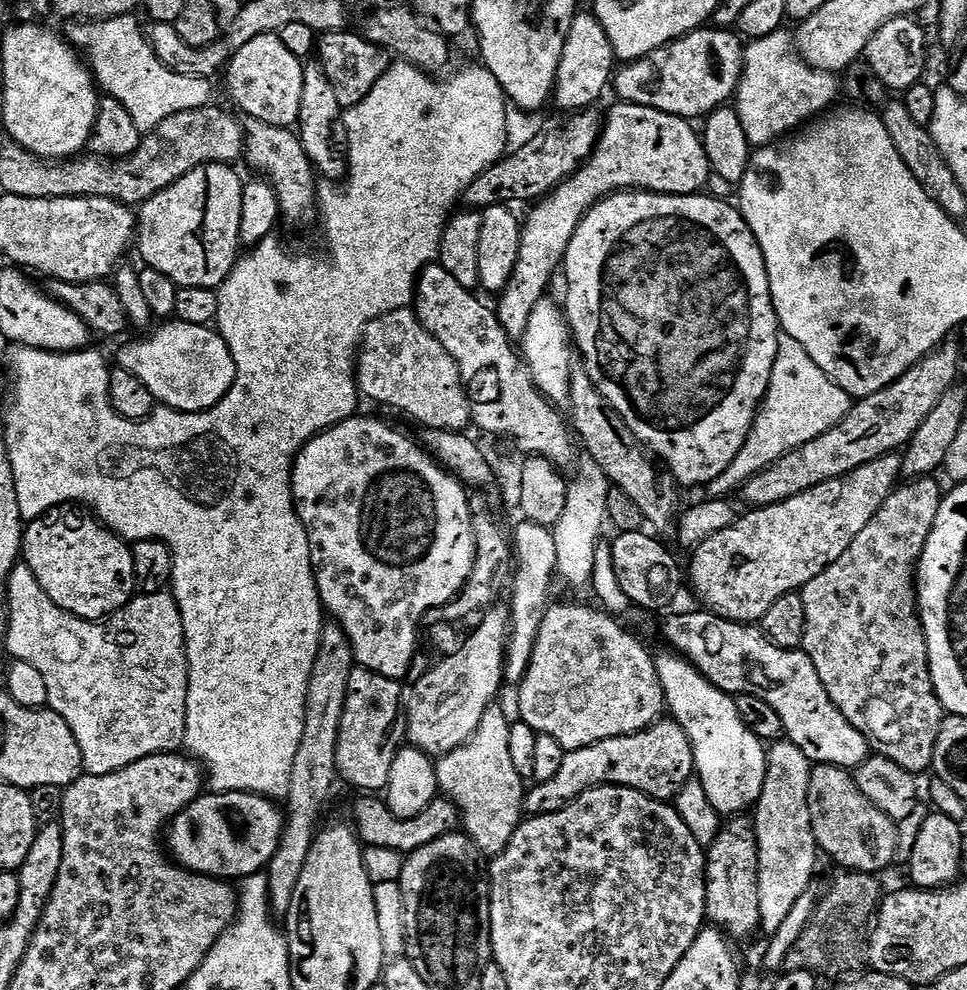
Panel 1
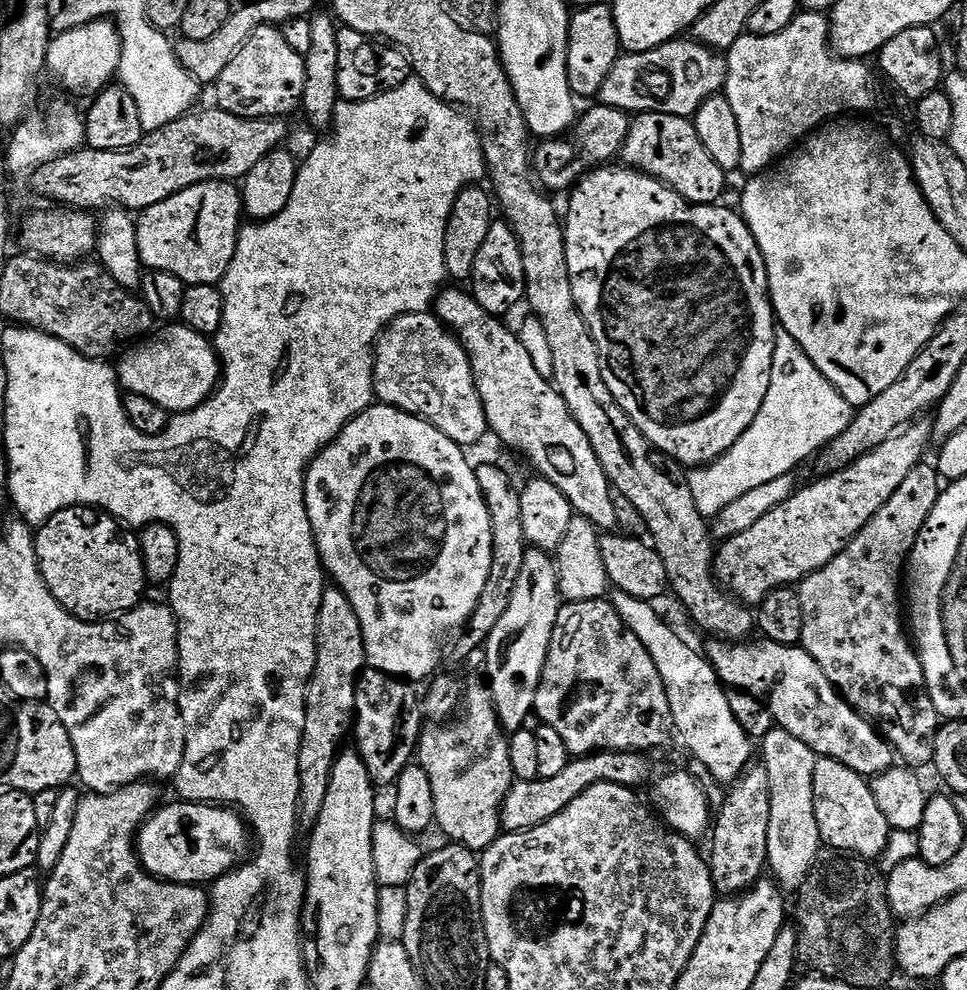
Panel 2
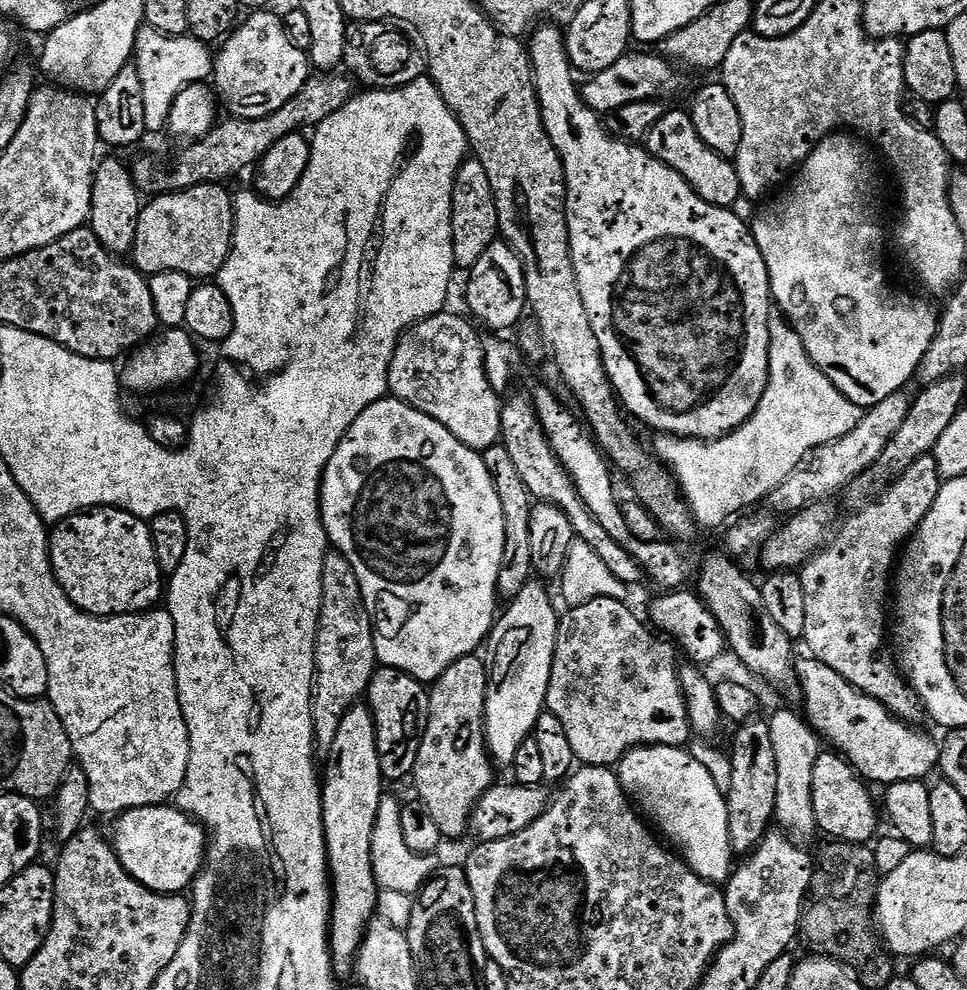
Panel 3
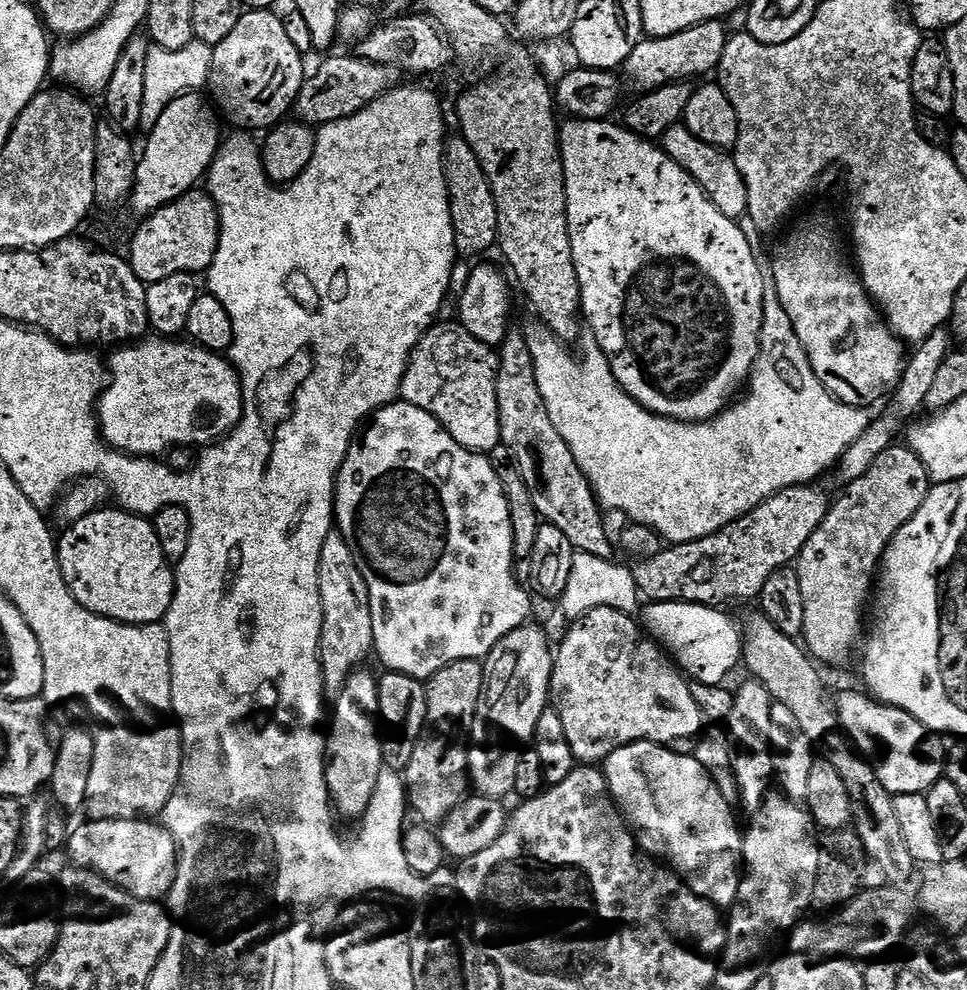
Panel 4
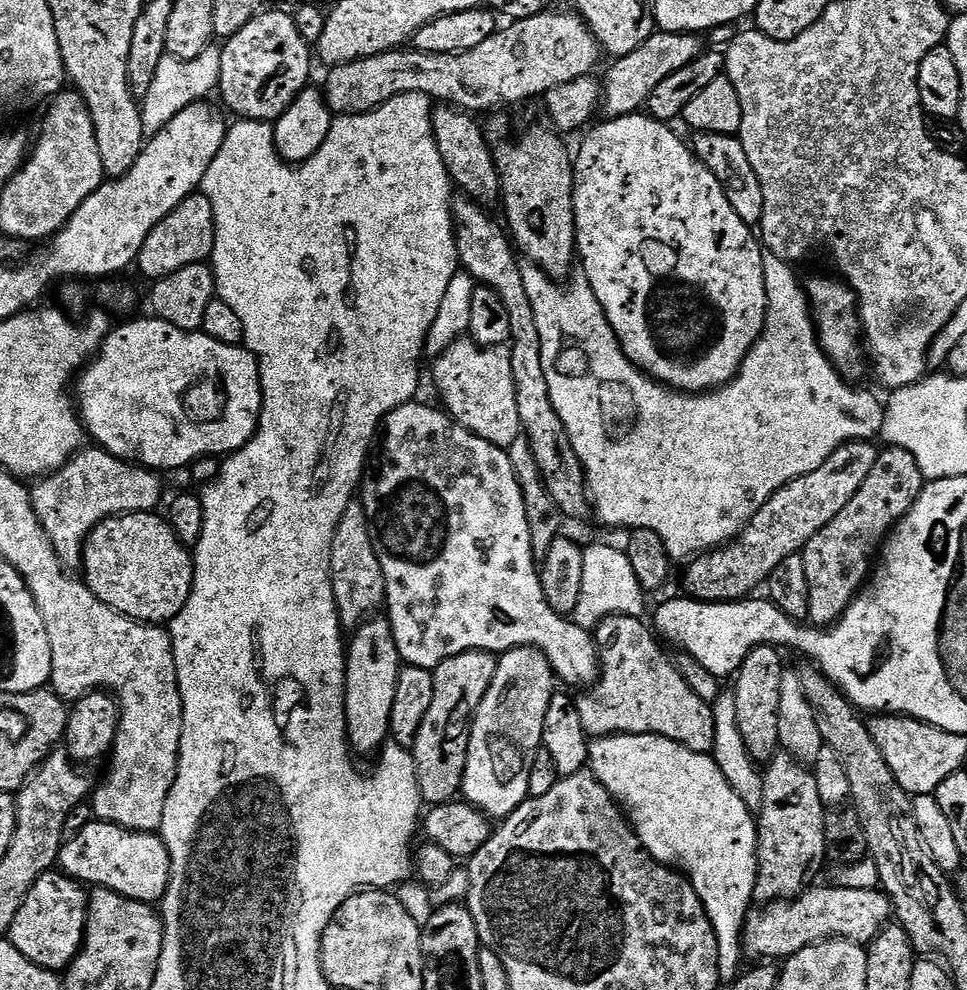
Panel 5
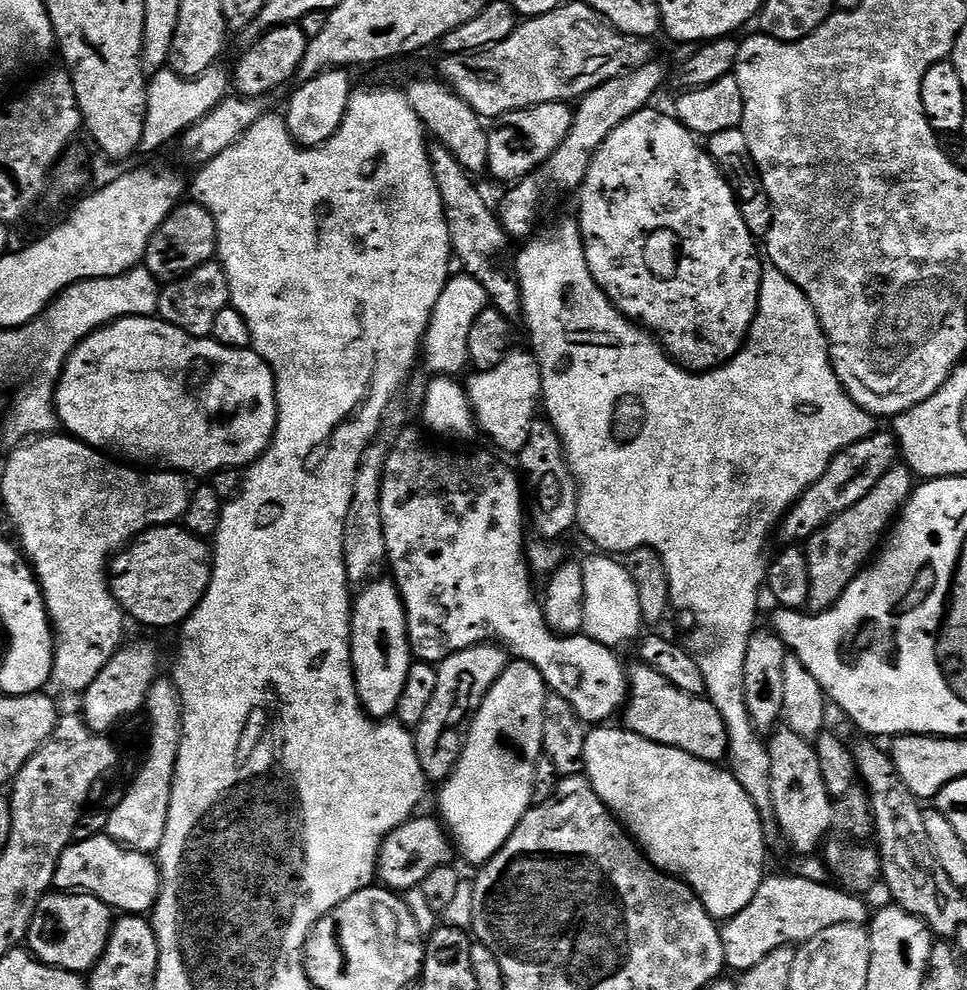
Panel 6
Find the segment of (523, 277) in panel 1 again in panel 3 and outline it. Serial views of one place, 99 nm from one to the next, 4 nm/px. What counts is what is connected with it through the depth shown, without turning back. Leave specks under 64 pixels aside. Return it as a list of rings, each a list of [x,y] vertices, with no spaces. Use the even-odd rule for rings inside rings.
[[[665,111],[664,117],[656,124],[646,141],[648,152],[661,160],[670,170],[682,174],[682,178],[703,200],[719,208],[731,209],[736,199],[741,199],[740,179],[735,163],[729,157],[718,154],[698,138],[694,122],[687,111]]]

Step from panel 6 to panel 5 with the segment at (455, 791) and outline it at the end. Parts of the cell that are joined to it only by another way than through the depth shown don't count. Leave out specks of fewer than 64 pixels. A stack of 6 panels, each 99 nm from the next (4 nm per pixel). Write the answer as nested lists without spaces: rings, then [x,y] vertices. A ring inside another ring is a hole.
[[[512,648],[499,657],[496,673],[486,698],[472,722],[472,737],[468,743],[468,765],[464,771],[462,796],[489,818],[506,818],[521,802],[529,799],[530,770],[534,758],[544,743],[544,723],[554,695],[554,673],[546,654],[534,648]]]

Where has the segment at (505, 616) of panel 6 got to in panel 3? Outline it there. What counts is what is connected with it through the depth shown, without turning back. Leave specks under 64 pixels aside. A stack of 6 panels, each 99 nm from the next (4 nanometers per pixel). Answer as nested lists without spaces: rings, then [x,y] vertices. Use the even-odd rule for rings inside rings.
[[[385,398],[374,402],[374,406],[366,406],[366,410],[354,418],[354,426],[350,426],[344,435],[338,450],[334,450],[334,458],[324,471],[320,483],[320,517],[329,545],[341,552],[350,566],[354,566],[354,574],[358,574],[358,586],[362,590],[366,610],[372,616],[376,659],[383,667],[397,668],[421,682],[434,682],[454,662],[458,662],[458,658],[473,655],[477,651],[476,647],[491,637],[498,619],[496,588],[498,574],[502,570],[502,554],[506,550],[506,522],[502,514],[502,502],[498,502],[498,490],[494,490],[492,475],[490,470],[486,470],[483,455],[477,449],[467,448],[458,442],[458,438],[454,438],[454,434],[442,426],[442,422],[395,398]]]

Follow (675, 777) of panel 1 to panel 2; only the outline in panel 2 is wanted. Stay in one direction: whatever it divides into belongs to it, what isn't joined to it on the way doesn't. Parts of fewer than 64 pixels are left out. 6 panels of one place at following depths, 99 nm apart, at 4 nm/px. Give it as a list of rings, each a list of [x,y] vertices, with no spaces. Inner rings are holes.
[[[593,752],[590,756],[569,759],[566,770],[562,770],[562,774],[557,774],[555,778],[516,780],[500,811],[501,829],[504,832],[530,830],[554,818],[554,814],[570,806],[574,798],[578,798],[595,784],[621,784],[624,788],[639,789],[639,784],[647,785],[653,779],[652,764],[648,758],[639,752]]]

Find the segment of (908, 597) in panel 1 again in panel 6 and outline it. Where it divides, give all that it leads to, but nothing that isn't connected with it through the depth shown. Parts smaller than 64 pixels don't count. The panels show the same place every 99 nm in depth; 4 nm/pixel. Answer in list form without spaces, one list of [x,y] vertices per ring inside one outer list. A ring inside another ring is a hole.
[[[907,466],[892,468],[881,478],[878,486],[874,486],[874,490],[870,490],[866,498],[862,498],[862,502],[838,514],[806,541],[810,566],[810,594],[807,607],[813,613],[833,608],[850,586],[850,582],[854,582],[854,578],[859,576],[865,565],[873,559],[890,525],[897,519],[898,513],[907,504],[908,497],[914,491],[912,480],[914,481],[914,473],[911,468]]]

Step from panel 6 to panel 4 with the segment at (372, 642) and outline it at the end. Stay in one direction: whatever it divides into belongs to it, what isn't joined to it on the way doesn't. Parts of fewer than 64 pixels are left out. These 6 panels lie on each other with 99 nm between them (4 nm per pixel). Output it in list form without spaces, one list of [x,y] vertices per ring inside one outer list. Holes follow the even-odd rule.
[[[357,670],[350,679],[344,683],[344,691],[335,697],[336,713],[331,713],[332,736],[328,740],[330,759],[327,761],[328,790],[332,794],[334,808],[341,817],[353,816],[359,818],[370,806],[374,798],[374,790],[378,786],[382,773],[386,768],[384,755],[384,740],[382,739],[382,684],[372,672]]]

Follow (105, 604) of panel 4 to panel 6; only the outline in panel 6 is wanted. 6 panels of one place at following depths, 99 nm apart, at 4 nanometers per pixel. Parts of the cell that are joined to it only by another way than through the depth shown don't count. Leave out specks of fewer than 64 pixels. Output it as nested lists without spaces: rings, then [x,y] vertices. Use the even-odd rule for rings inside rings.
[[[165,524],[162,528],[149,528],[131,546],[124,549],[110,565],[110,583],[114,598],[129,617],[148,628],[172,628],[184,621],[202,602],[212,577],[213,549],[207,539],[195,536],[183,526]]]

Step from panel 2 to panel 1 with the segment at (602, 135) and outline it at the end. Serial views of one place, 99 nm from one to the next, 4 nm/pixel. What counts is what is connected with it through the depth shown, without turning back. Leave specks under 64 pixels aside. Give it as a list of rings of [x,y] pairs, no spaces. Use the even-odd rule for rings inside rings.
[[[596,110],[569,115],[557,128],[526,141],[513,156],[505,155],[493,168],[487,168],[464,193],[463,203],[468,203],[469,209],[483,210],[495,204],[511,205],[511,200],[539,201],[591,159],[601,133],[602,116]]]

